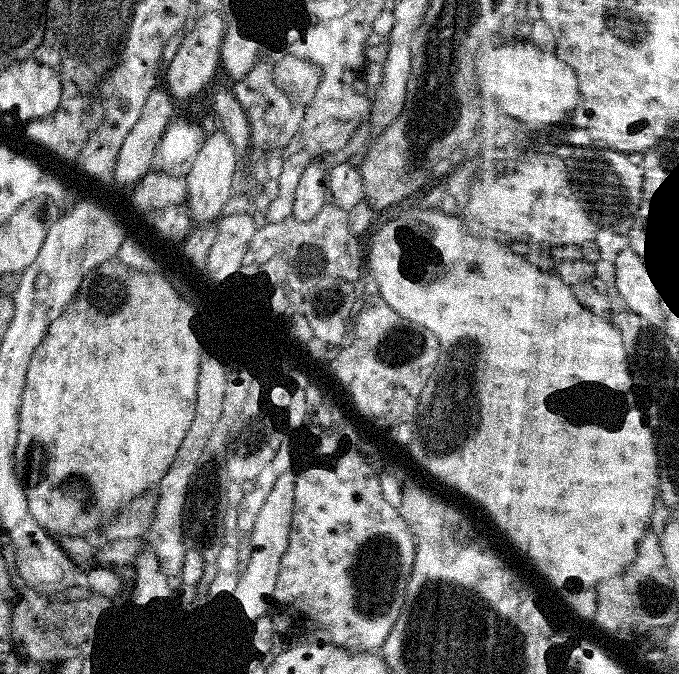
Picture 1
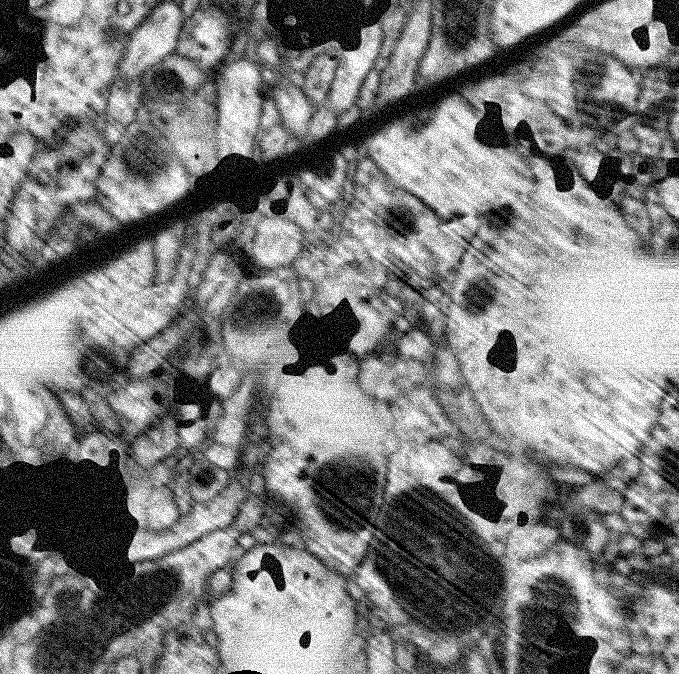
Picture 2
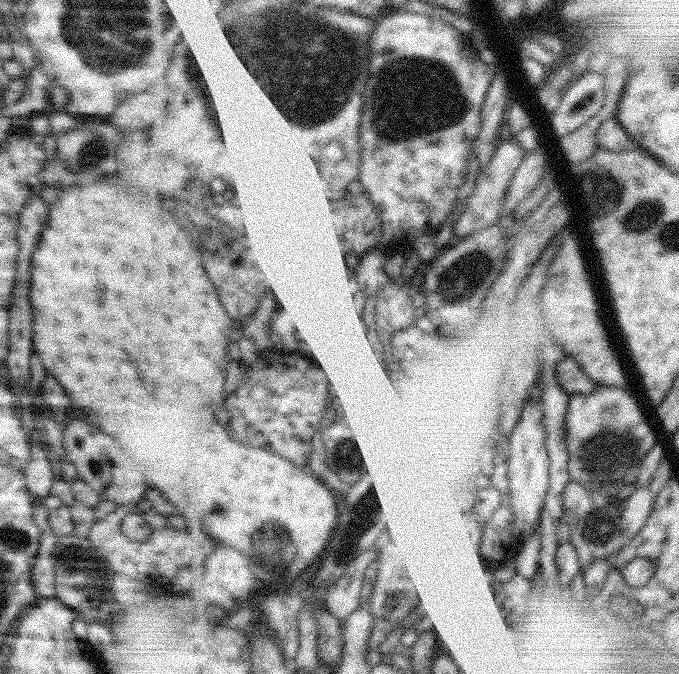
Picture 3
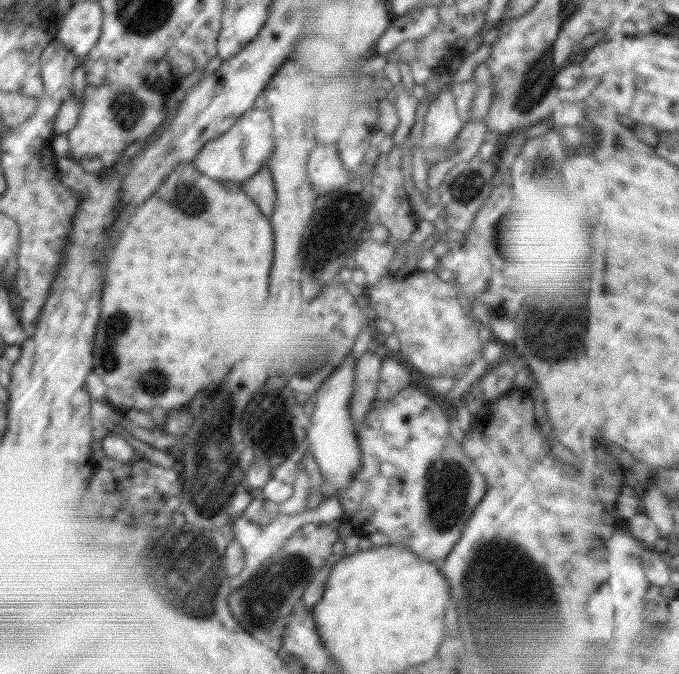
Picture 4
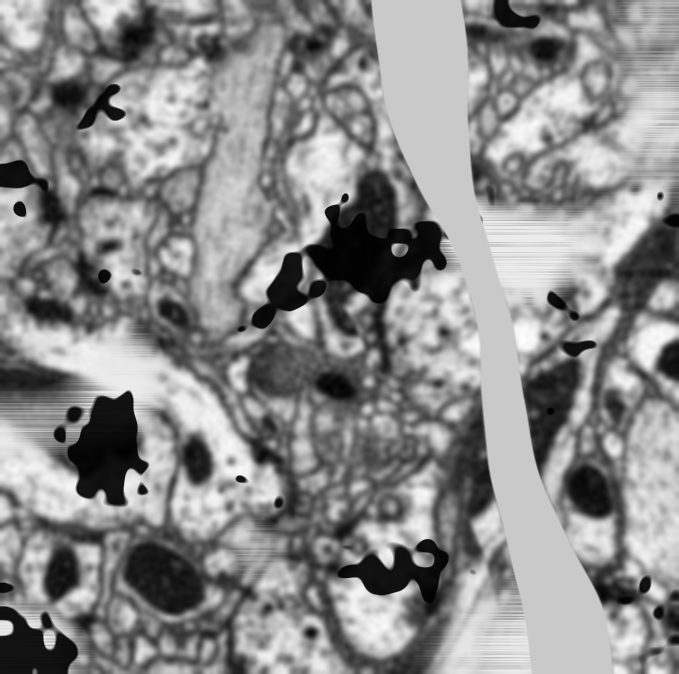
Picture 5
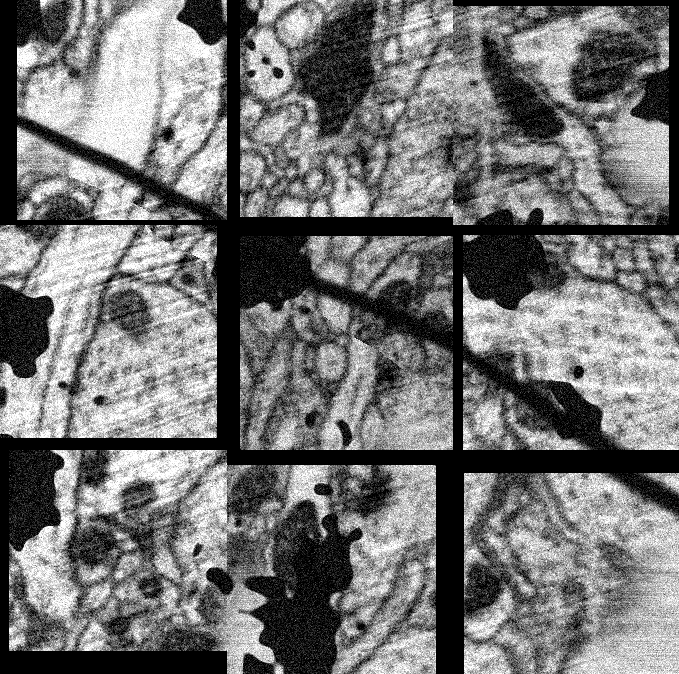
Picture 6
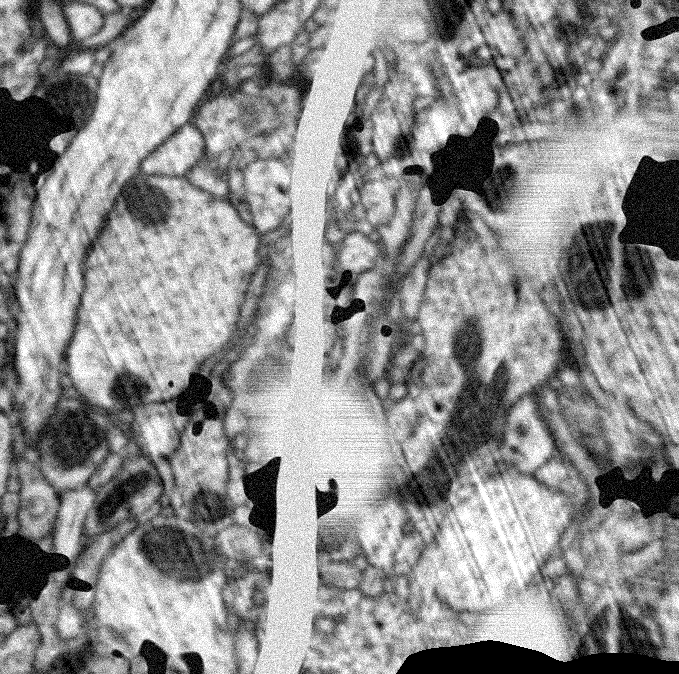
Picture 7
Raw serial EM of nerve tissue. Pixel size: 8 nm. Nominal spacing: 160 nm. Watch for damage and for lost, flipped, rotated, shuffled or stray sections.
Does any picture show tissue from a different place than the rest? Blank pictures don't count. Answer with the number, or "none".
5

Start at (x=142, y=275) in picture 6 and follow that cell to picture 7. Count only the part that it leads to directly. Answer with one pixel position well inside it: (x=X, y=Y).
(x=176, y=157)

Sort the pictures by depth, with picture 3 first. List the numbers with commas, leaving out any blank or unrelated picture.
3, 2, 1, 4, 6, 7

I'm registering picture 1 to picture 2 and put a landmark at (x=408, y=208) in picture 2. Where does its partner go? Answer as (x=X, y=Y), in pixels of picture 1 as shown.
(x=412, y=336)

